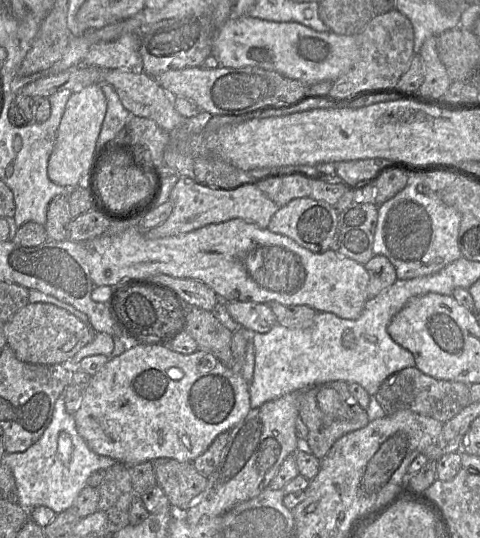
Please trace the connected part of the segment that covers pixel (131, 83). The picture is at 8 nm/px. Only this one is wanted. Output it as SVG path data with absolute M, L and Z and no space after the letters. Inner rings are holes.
M73 66L70 69L54 75L45 75L26 84L20 93L29 97L50 97L52 94L70 89L79 90L91 84L109 84L117 92L123 106L131 115L153 120L163 130L173 133L182 125L184 117L177 112L172 94L164 90L155 80L141 70L104 69L94 66Z

